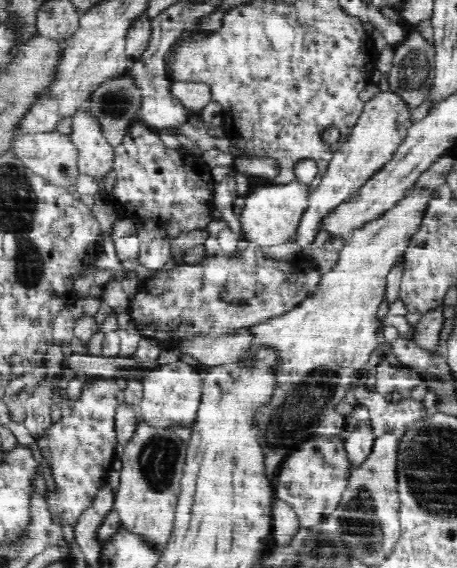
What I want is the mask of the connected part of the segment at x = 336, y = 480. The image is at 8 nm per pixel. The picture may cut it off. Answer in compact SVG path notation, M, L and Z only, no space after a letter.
M339 435L316 436L300 442L296 451L289 454L280 467L277 485L274 485L275 495L295 511L301 526L311 528L335 512L350 475Z

